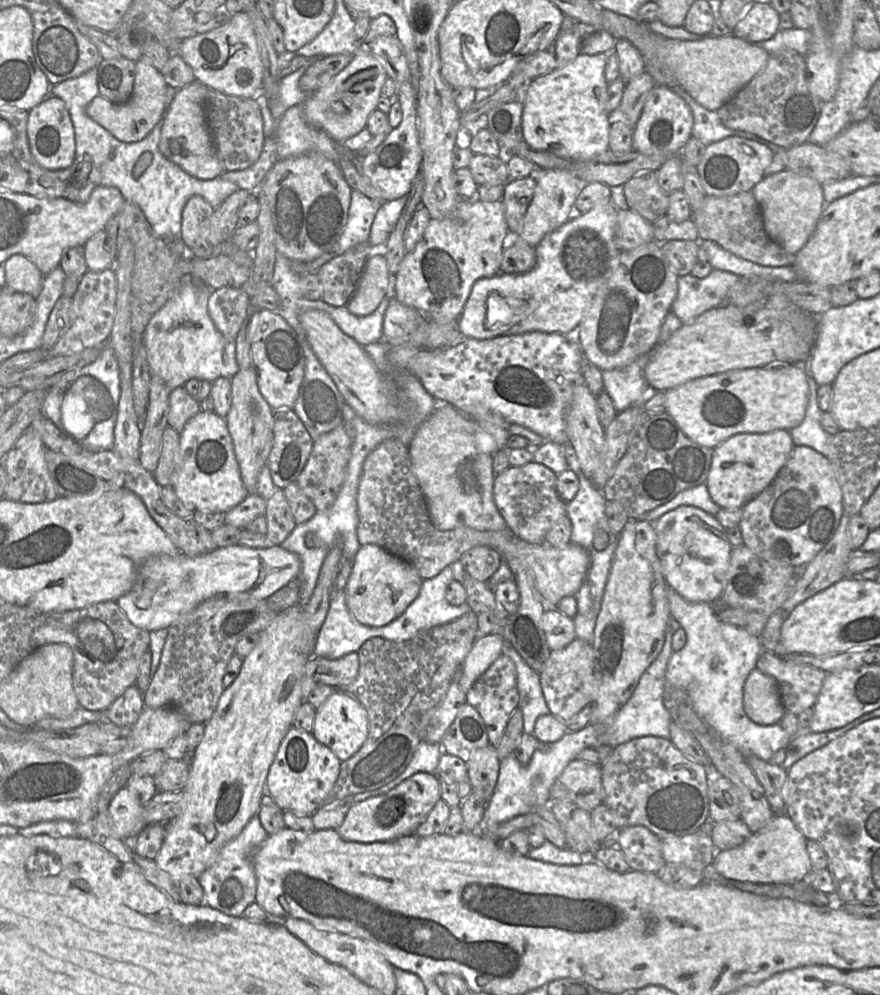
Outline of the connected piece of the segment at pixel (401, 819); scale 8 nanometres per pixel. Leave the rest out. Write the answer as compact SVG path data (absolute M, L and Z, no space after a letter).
M418 772L385 794L354 803L337 831L344 840L360 843L387 842L412 835L440 799L437 774Z

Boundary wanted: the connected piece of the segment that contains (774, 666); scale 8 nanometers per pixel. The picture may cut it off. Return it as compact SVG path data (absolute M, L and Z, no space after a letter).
M764 650L755 668L776 679L785 712L795 715L814 706L827 675L823 670L797 665Z

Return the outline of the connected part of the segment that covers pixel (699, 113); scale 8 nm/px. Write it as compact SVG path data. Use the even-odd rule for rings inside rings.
M682 87L671 89L676 91L689 105L694 117L692 136L700 140L706 146L730 136L739 136L764 144L775 154L786 150L753 133L727 128L722 123L717 111L710 111L701 106Z

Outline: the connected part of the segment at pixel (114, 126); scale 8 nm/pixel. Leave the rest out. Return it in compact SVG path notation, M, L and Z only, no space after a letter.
M142 56L136 64L136 76L131 98L125 104L114 104L96 96L87 106L86 113L116 139L125 143L143 140L156 126L165 108L167 83L162 74L152 65L149 58Z

